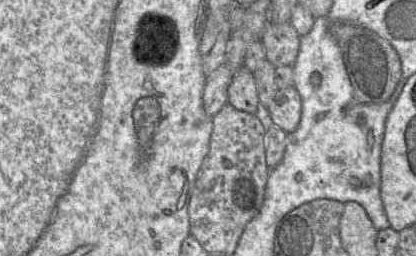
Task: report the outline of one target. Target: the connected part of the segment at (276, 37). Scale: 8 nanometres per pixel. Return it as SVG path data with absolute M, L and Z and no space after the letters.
M290 22L269 23L262 34L266 59L274 65L293 66L297 59L300 36Z

